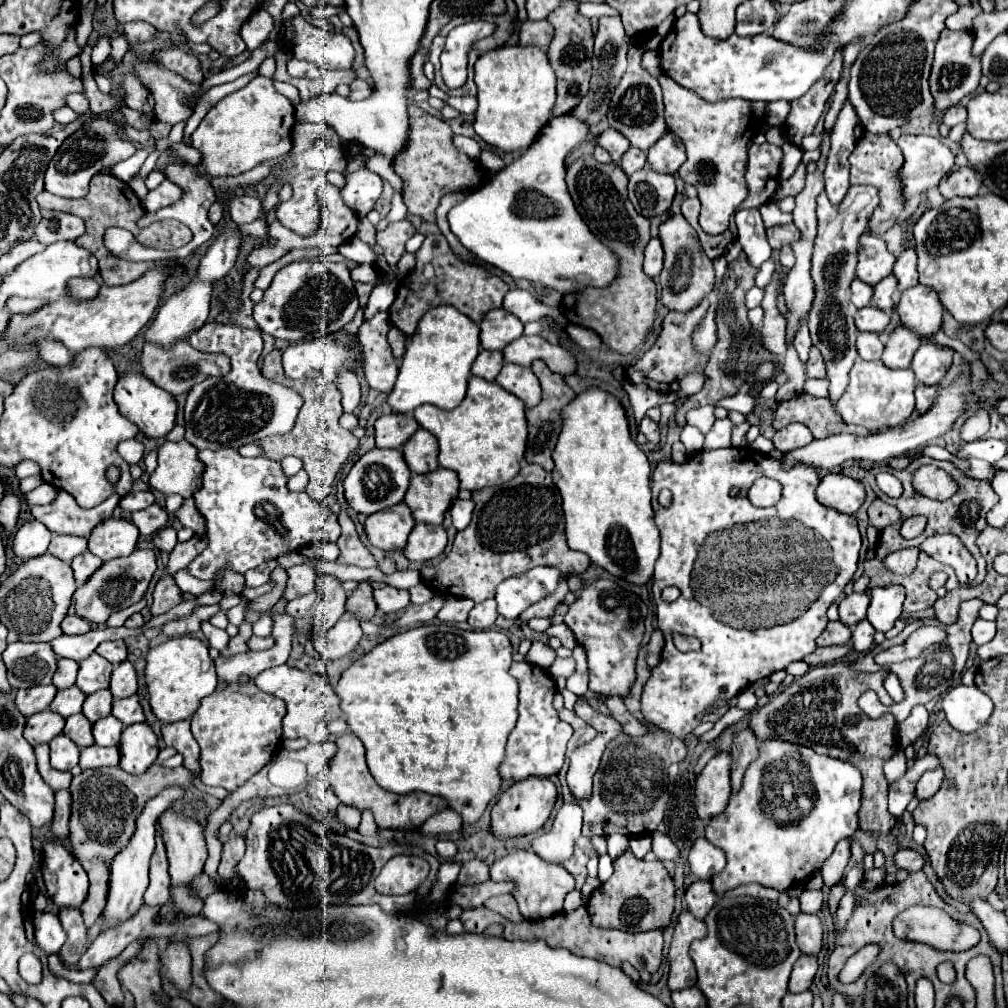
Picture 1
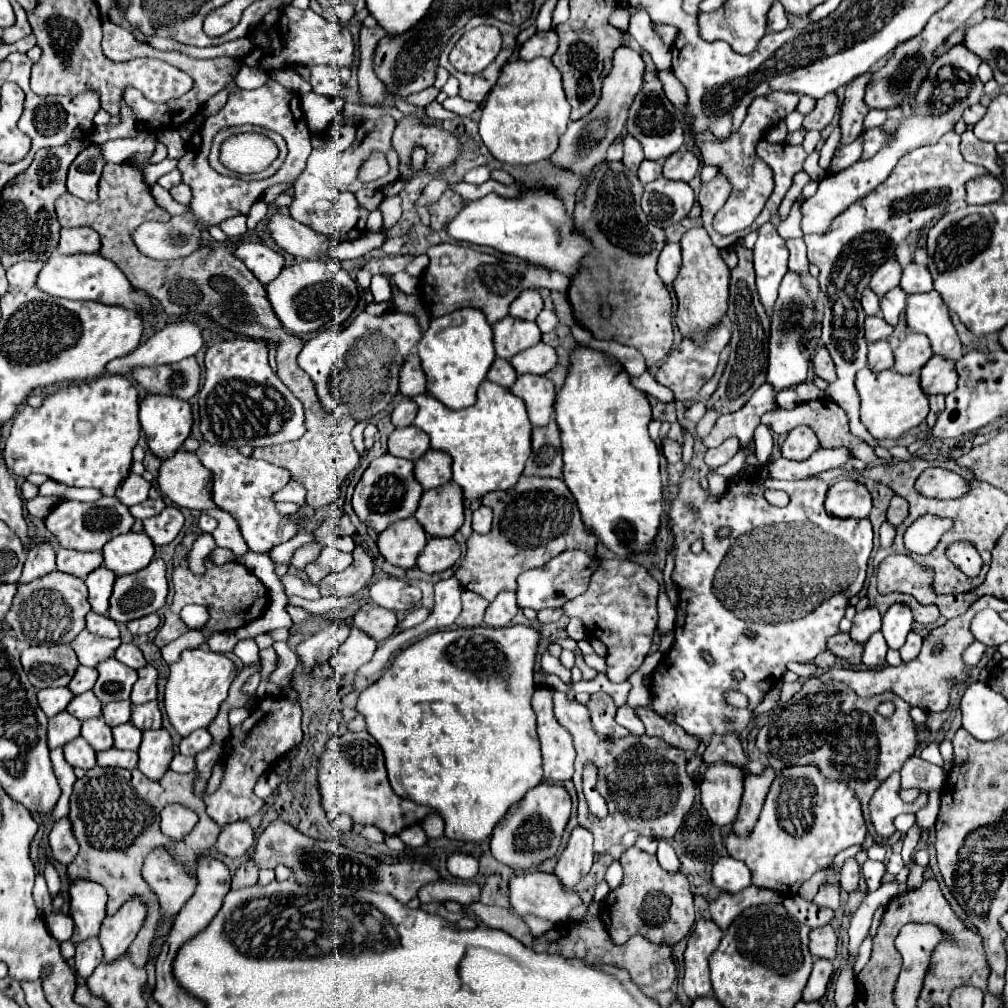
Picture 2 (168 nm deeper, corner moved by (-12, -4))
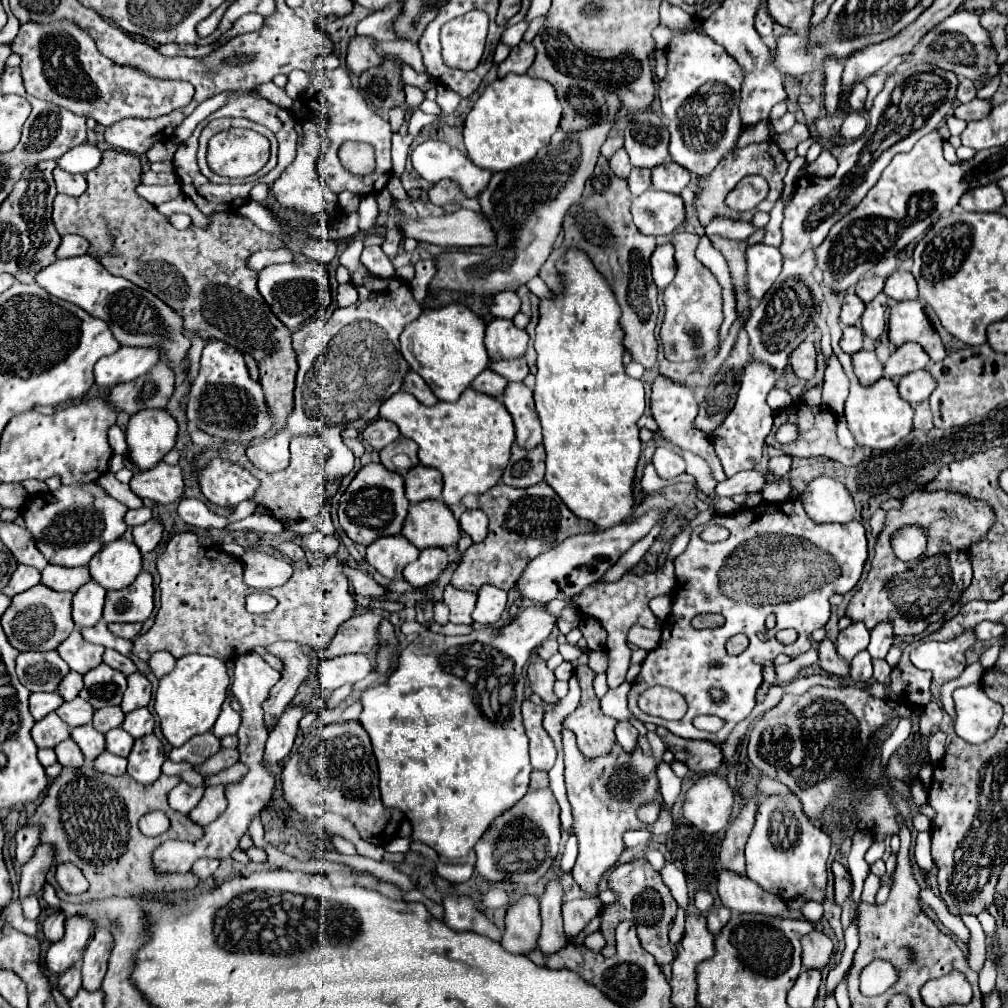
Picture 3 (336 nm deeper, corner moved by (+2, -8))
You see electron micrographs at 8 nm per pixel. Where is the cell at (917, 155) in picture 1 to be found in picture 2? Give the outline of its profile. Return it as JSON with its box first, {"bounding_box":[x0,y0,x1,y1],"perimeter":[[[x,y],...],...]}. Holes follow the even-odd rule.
{"bounding_box":[805,130,987,446],"perimeter":[[[951,130],[937,144],[907,152],[875,192],[857,200],[839,218],[835,218],[827,236],[805,236],[807,258],[821,270],[819,288],[825,310],[821,340],[837,366],[837,380],[827,386],[825,394],[847,412],[851,432],[869,446],[875,446],[875,440],[859,420],[859,396],[855,390],[855,374],[867,366],[867,340],[863,336],[865,312],[859,304],[861,292],[869,286],[871,274],[883,262],[895,258],[893,252],[901,242],[905,242],[913,232],[923,230],[931,220],[941,218],[947,202],[963,200],[965,184],[983,174],[987,174],[983,166],[963,160],[959,152],[959,134]]]}

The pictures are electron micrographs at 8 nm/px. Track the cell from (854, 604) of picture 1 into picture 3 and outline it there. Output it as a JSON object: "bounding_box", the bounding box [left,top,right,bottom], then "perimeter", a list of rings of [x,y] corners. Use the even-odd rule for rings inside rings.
{"bounding_box":[837,622,869,662],"perimeter":[[[853,622],[851,626],[847,626],[845,630],[839,632],[837,652],[849,662],[849,660],[853,660],[853,656],[857,652],[865,650],[867,644],[869,644],[869,630],[861,622]]]}

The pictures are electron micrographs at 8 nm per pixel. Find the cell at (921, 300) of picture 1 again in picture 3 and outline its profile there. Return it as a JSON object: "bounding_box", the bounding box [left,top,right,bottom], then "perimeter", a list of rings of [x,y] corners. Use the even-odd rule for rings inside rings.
{"bounding_box":[889,300,947,362],"perimeter":[[[903,300],[889,312],[889,340],[895,346],[905,342],[917,342],[929,354],[931,362],[941,362],[947,352],[945,346],[931,326],[925,306],[919,300]]]}

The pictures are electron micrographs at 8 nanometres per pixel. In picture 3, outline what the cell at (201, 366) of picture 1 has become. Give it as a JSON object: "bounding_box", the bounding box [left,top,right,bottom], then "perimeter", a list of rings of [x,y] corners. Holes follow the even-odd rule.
{"bounding_box":[109,360,175,414],"perimeter":[[[161,360],[145,376],[113,386],[109,402],[113,402],[119,410],[135,414],[143,408],[167,408],[173,390],[175,372],[165,360]]]}

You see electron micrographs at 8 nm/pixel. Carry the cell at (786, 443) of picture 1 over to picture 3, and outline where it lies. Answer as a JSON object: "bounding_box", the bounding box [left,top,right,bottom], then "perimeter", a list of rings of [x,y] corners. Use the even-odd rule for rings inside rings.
{"bounding_box":[767,454,793,478],"perimeter":[[[779,454],[779,456],[775,456],[775,458],[769,460],[769,470],[767,472],[773,474],[773,476],[777,476],[777,478],[781,478],[781,476],[785,476],[791,470],[791,462],[793,462],[793,456]]]}

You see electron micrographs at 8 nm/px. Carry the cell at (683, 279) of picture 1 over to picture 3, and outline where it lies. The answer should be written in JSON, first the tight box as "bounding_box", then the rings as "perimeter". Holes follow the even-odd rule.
{"bounding_box":[661,232,723,362],"perimeter":[[[677,232],[671,240],[675,246],[677,260],[677,276],[665,288],[665,320],[661,326],[661,342],[665,350],[665,358],[673,362],[705,358],[713,348],[717,348],[717,334],[723,322],[723,298],[721,286],[717,278],[695,258],[695,250],[699,244],[697,234]]]}

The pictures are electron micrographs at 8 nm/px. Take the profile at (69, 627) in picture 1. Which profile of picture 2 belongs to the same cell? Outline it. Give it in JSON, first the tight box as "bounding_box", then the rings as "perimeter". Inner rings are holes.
{"bounding_box":[87,612,119,638],"perimeter":[[[95,612],[87,614],[87,630],[105,638],[119,638],[119,626],[109,616],[99,616]]]}

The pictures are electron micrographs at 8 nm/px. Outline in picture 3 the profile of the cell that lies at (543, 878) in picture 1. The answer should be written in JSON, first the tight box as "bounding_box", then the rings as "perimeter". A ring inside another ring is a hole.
{"bounding_box":[501,894,541,954],"perimeter":[[[523,894],[517,902],[509,904],[505,914],[505,932],[501,946],[513,954],[525,954],[537,946],[541,930],[539,900],[531,894]]]}

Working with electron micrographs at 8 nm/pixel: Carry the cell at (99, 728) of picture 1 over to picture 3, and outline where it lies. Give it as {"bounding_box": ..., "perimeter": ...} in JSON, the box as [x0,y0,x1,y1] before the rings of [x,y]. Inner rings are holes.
{"bounding_box":[105,728,135,756],"perimeter":[[[113,728],[111,732],[105,734],[105,740],[107,740],[107,750],[117,756],[127,756],[135,742],[133,736],[129,736],[123,728]]]}

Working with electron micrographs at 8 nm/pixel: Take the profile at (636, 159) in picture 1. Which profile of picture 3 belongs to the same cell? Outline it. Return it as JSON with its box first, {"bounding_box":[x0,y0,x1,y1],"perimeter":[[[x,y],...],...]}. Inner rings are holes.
{"bounding_box":[627,168,651,196],"perimeter":[[[633,168],[631,176],[627,178],[629,188],[635,196],[641,196],[645,190],[651,188],[651,176],[649,176],[649,168]]]}

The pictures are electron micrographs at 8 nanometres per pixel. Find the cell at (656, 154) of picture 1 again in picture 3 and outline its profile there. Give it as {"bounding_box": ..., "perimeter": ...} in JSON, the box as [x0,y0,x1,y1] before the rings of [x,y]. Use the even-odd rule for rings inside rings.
{"bounding_box":[651,162,691,194],"perimeter":[[[669,162],[669,164],[659,164],[657,168],[653,168],[651,170],[651,180],[653,180],[653,188],[655,190],[681,194],[681,190],[689,184],[691,176],[679,164]]]}

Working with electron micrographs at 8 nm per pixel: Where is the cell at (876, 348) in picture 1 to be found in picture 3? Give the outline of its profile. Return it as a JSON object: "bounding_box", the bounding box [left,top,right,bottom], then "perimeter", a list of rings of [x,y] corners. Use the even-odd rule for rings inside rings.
{"bounding_box":[853,350,883,386],"perimeter":[[[859,350],[853,356],[853,368],[863,386],[869,386],[883,376],[883,364],[879,362],[875,350]]]}

